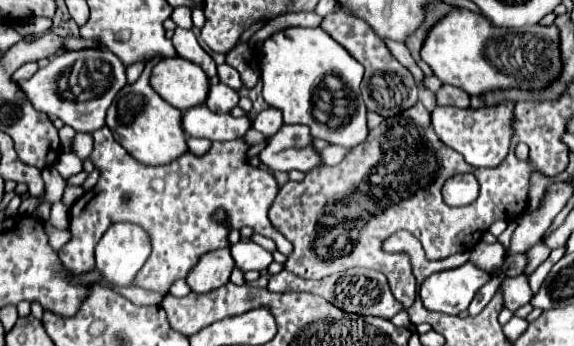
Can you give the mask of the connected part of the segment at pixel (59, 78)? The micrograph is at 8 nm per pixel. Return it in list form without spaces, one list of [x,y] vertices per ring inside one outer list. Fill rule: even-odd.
[[[83,49],[83,51],[65,51],[59,53],[49,61],[47,67],[39,69],[31,79],[17,81],[19,89],[25,93],[25,97],[31,101],[31,105],[47,115],[59,117],[65,125],[73,127],[77,133],[93,133],[95,129],[101,129],[105,125],[105,111],[111,105],[113,97],[125,87],[125,65],[115,57],[115,53],[107,49]]]

